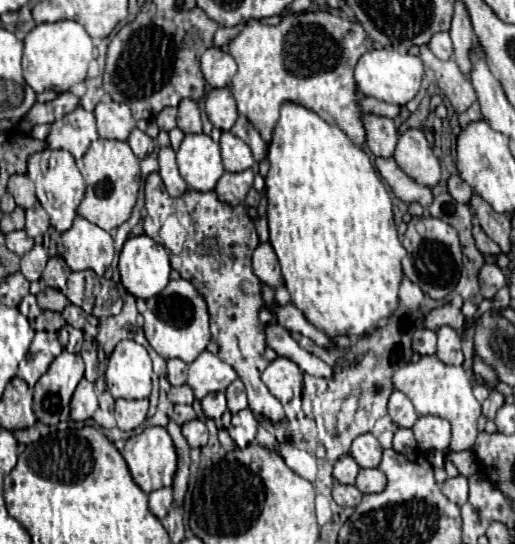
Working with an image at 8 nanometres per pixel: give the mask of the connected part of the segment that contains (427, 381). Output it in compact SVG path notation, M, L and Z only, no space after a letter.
M421 356L417 364L407 364L399 368L393 376L393 384L397 390L407 394L421 416L439 416L451 422L453 438L449 448L451 450L469 450L477 438L477 420L481 416L481 404L475 400L471 392L469 376L465 374L463 366L447 366L437 356Z

